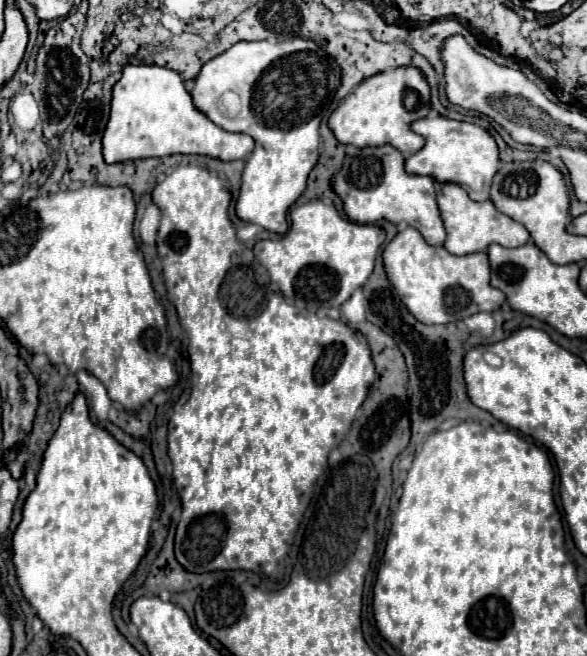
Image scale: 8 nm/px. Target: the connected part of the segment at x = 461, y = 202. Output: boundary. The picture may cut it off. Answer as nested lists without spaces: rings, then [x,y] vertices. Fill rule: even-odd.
[[[441,184],[437,190],[437,206],[439,206],[443,226],[447,230],[447,240],[443,246],[451,254],[463,256],[473,252],[483,252],[493,242],[501,246],[523,246],[525,242],[529,242],[529,232],[525,230],[523,224],[497,212],[491,200],[485,202],[471,200],[459,184]]]

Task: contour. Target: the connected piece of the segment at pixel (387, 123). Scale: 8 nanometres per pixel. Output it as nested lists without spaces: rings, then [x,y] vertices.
[[[393,68],[379,72],[363,80],[329,116],[329,128],[341,144],[353,144],[357,148],[391,144],[403,152],[403,156],[415,154],[425,140],[409,130],[413,120],[427,116],[429,104],[429,84],[417,68]]]

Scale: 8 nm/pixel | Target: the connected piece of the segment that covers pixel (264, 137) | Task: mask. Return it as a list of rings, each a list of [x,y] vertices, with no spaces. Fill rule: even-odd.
[[[293,38],[285,42],[271,44],[263,42],[237,42],[223,54],[211,58],[203,64],[201,72],[195,78],[191,90],[193,104],[203,112],[213,124],[219,124],[227,132],[243,132],[255,140],[255,150],[245,162],[241,176],[241,190],[235,204],[235,214],[243,222],[263,226],[269,232],[285,234],[287,232],[287,210],[303,194],[307,176],[319,158],[319,122],[325,110],[325,104],[331,104],[335,90],[341,84],[341,70],[337,62],[327,56],[319,44],[303,38]],[[233,90],[241,98],[241,110],[237,116],[225,116],[217,108],[221,94]]]

